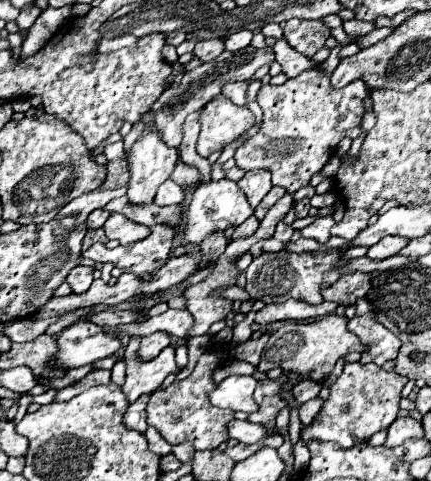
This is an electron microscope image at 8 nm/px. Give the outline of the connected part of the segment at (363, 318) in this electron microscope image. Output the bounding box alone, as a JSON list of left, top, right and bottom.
[347,298,401,366]

